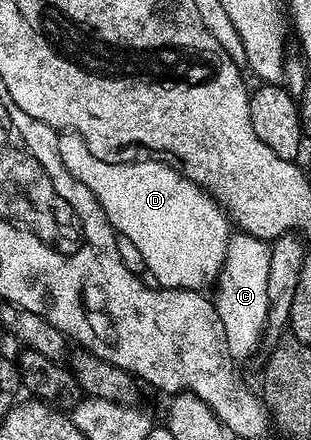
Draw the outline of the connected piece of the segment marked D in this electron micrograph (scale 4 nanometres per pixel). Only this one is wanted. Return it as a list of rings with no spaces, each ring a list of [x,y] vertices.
[[[76,132],[59,133],[58,154],[62,154],[62,166],[66,166],[73,178],[82,182],[82,186],[98,198],[106,218],[117,233],[138,246],[147,275],[152,275],[151,279],[159,287],[208,290],[217,283],[227,257],[230,221],[227,212],[209,192],[198,188],[193,180],[187,180],[171,164],[164,164],[158,158],[141,158],[133,164],[102,162],[102,158],[94,158],[94,154],[90,154],[90,146],[86,146],[84,139]]]

